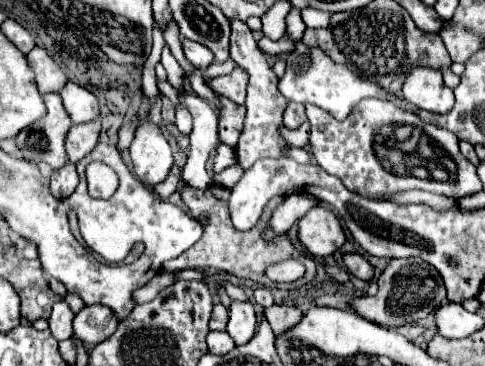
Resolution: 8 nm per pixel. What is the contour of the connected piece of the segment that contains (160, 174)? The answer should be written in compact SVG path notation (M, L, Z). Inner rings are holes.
M145 120L131 142L133 172L145 186L163 182L173 166L173 152L159 126Z

